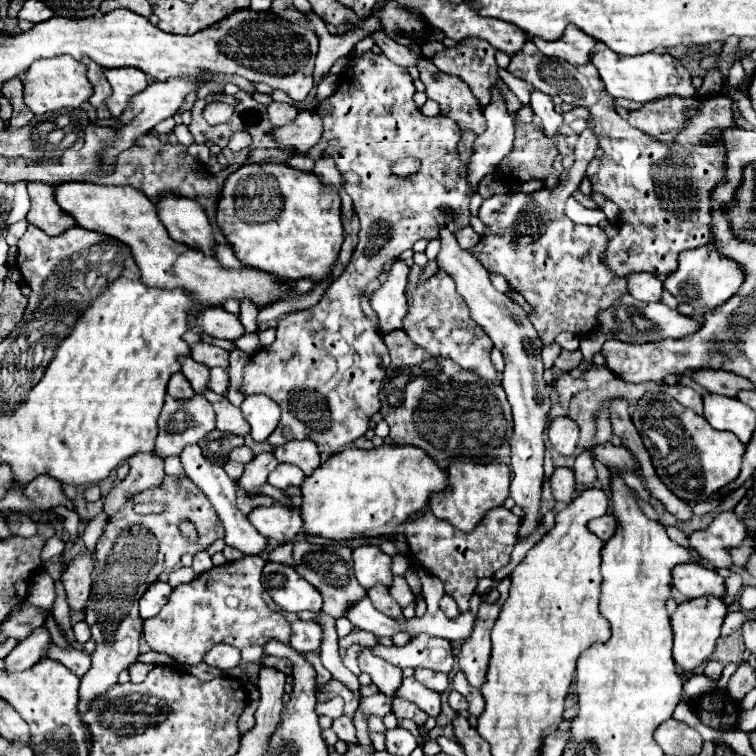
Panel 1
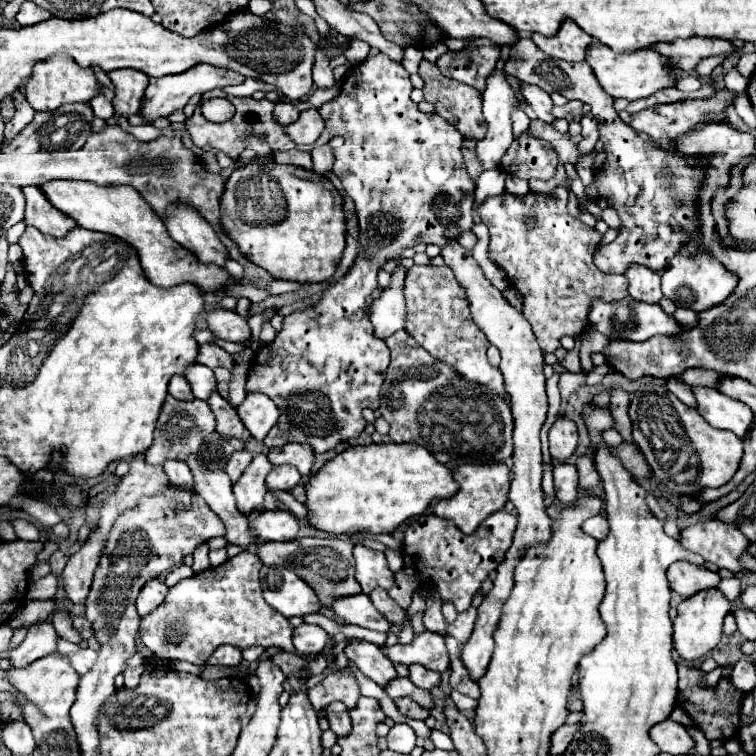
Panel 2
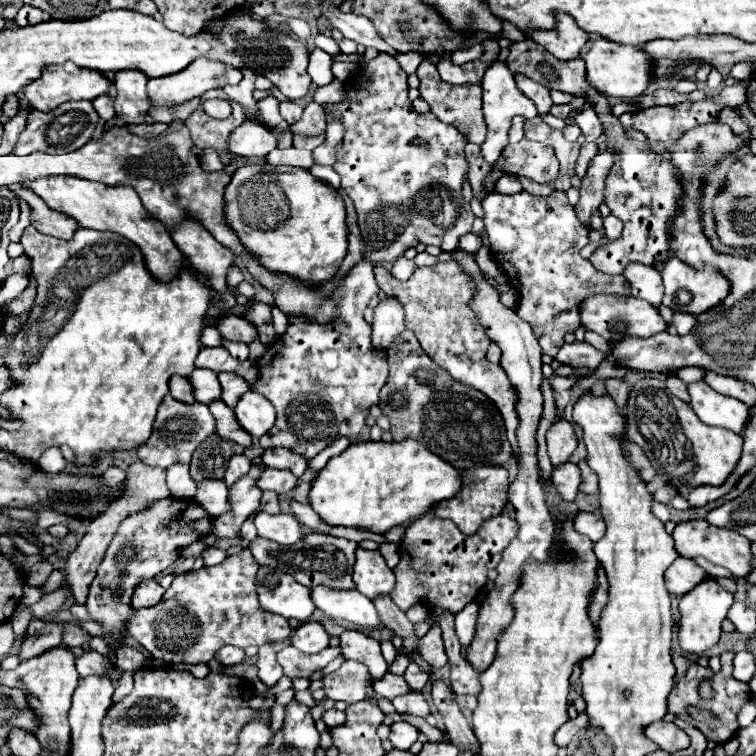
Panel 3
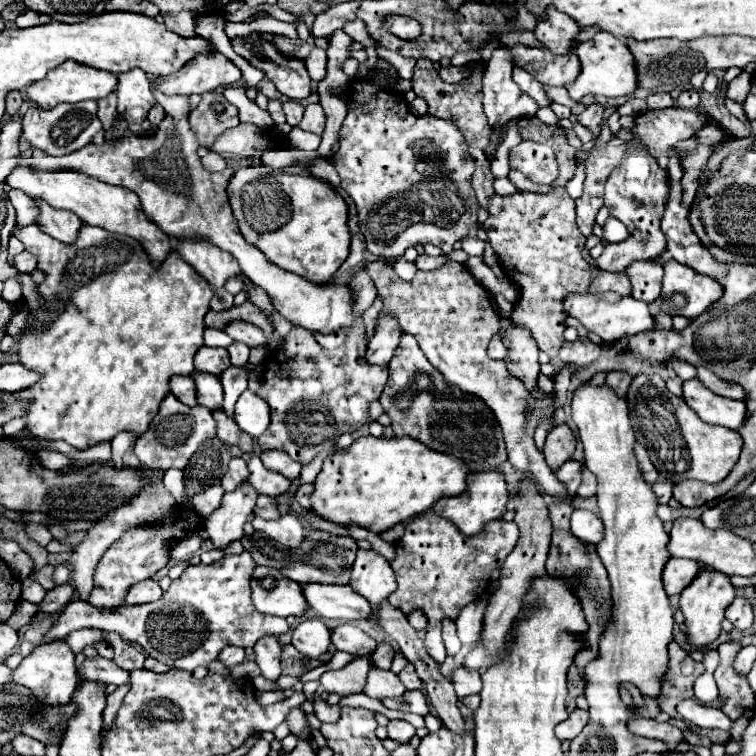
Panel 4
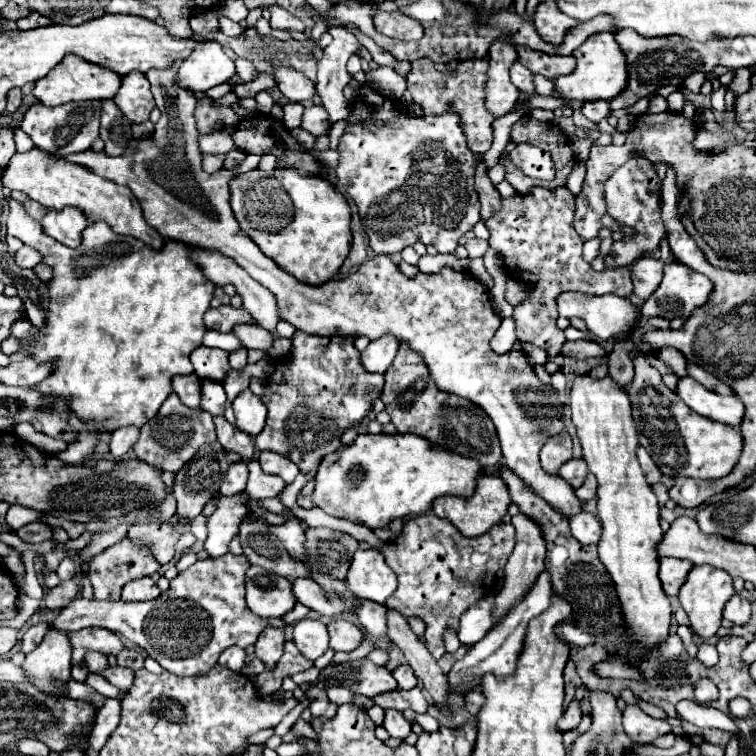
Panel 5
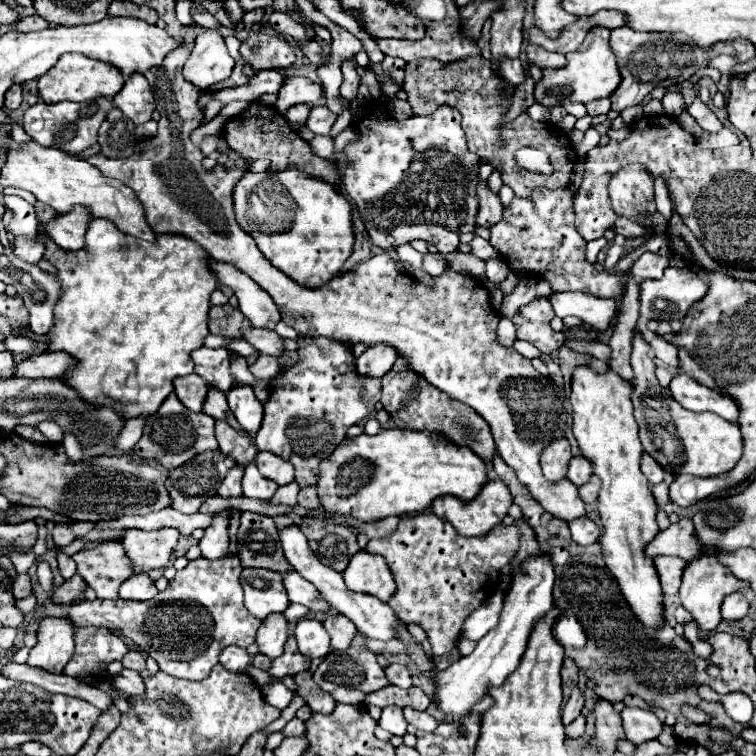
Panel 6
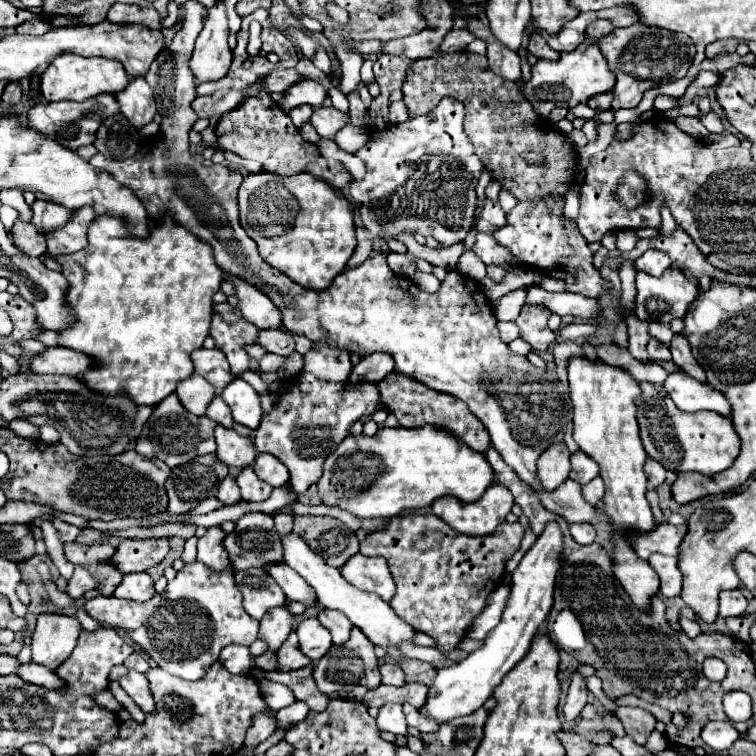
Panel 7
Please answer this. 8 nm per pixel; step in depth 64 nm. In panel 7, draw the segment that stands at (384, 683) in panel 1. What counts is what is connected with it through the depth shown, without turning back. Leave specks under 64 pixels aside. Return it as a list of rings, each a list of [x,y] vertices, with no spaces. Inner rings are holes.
[[[322,610],[320,616],[318,616],[320,624],[324,628],[330,630],[332,634],[332,644],[334,646],[342,646],[348,638],[350,638],[350,630],[352,630],[352,624],[350,620],[342,614],[342,612],[336,612],[336,610]]]

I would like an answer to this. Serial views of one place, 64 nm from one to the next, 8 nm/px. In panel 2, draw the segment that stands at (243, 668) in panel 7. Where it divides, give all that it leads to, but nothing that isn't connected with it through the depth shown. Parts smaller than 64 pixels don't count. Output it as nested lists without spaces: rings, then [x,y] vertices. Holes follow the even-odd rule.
[[[220,646],[216,648],[216,652],[212,652],[212,656],[208,658],[208,664],[216,664],[216,666],[238,666],[242,662],[242,652],[238,648],[232,646]]]

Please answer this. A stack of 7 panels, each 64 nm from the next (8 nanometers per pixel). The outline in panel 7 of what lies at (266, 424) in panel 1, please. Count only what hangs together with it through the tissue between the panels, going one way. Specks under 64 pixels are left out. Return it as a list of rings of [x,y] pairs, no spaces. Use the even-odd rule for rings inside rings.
[[[234,378],[222,392],[222,398],[230,406],[236,422],[248,426],[250,430],[258,428],[262,418],[260,396],[250,384],[246,384],[242,378]]]

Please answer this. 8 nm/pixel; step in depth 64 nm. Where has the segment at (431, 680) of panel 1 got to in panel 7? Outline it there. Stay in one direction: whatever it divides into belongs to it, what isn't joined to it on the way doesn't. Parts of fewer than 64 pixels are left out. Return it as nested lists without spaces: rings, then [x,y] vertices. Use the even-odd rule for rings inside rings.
[[[384,664],[382,666],[382,682],[384,684],[394,684],[394,686],[404,686],[406,680],[404,680],[404,672],[398,664]]]

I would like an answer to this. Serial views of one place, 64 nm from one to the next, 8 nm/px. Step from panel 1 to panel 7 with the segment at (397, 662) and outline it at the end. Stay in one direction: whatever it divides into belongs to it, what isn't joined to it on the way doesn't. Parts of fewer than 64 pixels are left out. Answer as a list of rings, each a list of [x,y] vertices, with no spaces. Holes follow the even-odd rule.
[[[404,514],[404,516],[394,516],[388,524],[386,530],[368,534],[366,540],[360,544],[360,552],[364,556],[382,556],[386,558],[390,572],[396,582],[396,594],[390,600],[390,606],[394,612],[410,624],[414,630],[422,630],[428,636],[434,638],[436,650],[440,652],[450,652],[458,646],[458,642],[466,636],[470,622],[482,612],[486,606],[486,598],[490,592],[496,590],[496,586],[502,582],[502,574],[506,568],[506,562],[514,556],[514,552],[520,548],[520,542],[524,538],[524,528],[520,522],[504,522],[492,536],[464,536],[444,524],[434,514]]]

